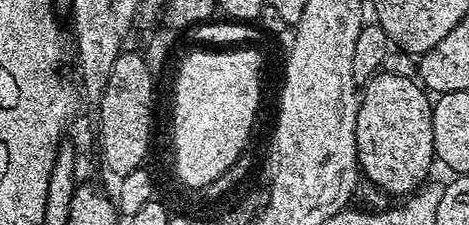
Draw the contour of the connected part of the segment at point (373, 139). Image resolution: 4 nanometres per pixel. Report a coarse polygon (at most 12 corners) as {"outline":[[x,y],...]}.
{"outline":[[411,77],[364,85],[355,142],[374,189],[405,198],[435,164],[433,105]]}

